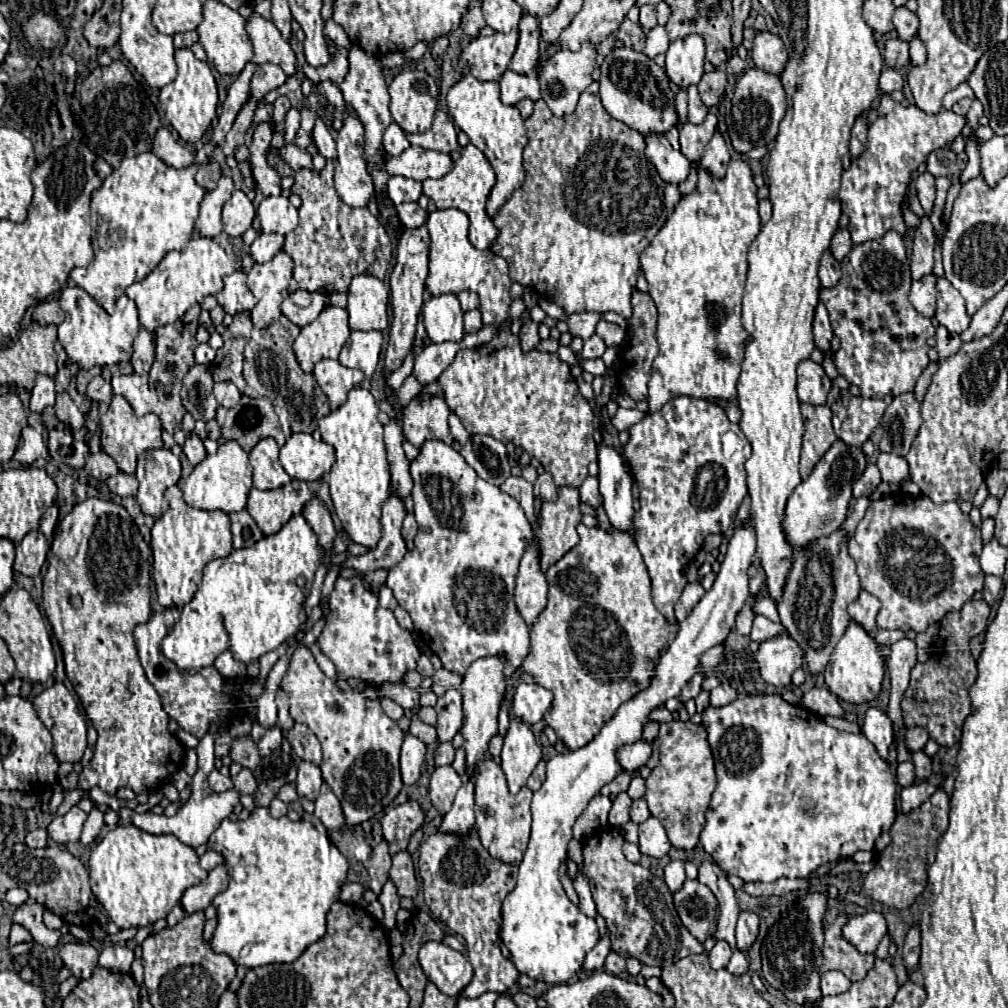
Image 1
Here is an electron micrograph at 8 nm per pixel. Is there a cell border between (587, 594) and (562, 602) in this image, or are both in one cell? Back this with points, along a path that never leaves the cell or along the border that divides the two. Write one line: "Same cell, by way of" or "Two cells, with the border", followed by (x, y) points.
Same cell, by way of (574, 595)

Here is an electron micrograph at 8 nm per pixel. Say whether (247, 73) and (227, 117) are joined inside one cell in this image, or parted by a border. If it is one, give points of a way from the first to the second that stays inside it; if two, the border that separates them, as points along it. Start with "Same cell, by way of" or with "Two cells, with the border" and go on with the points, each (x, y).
Same cell, by way of (235, 95)

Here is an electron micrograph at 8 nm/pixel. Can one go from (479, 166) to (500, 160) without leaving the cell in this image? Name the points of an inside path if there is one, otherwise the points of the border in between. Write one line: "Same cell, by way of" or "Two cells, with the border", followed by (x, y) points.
Two cells, with the border (471, 144), (483, 152), (487, 161), (495, 170), (496, 183), (493, 189), (491, 189), (491, 193), (489, 193), (486, 204), (487, 215), (493, 220)

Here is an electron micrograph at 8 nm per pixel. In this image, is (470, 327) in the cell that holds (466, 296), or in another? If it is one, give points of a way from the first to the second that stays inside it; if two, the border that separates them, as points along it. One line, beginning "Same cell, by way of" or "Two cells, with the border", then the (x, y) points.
Two cells, with the border (464, 312), (469, 312), (479, 308)

